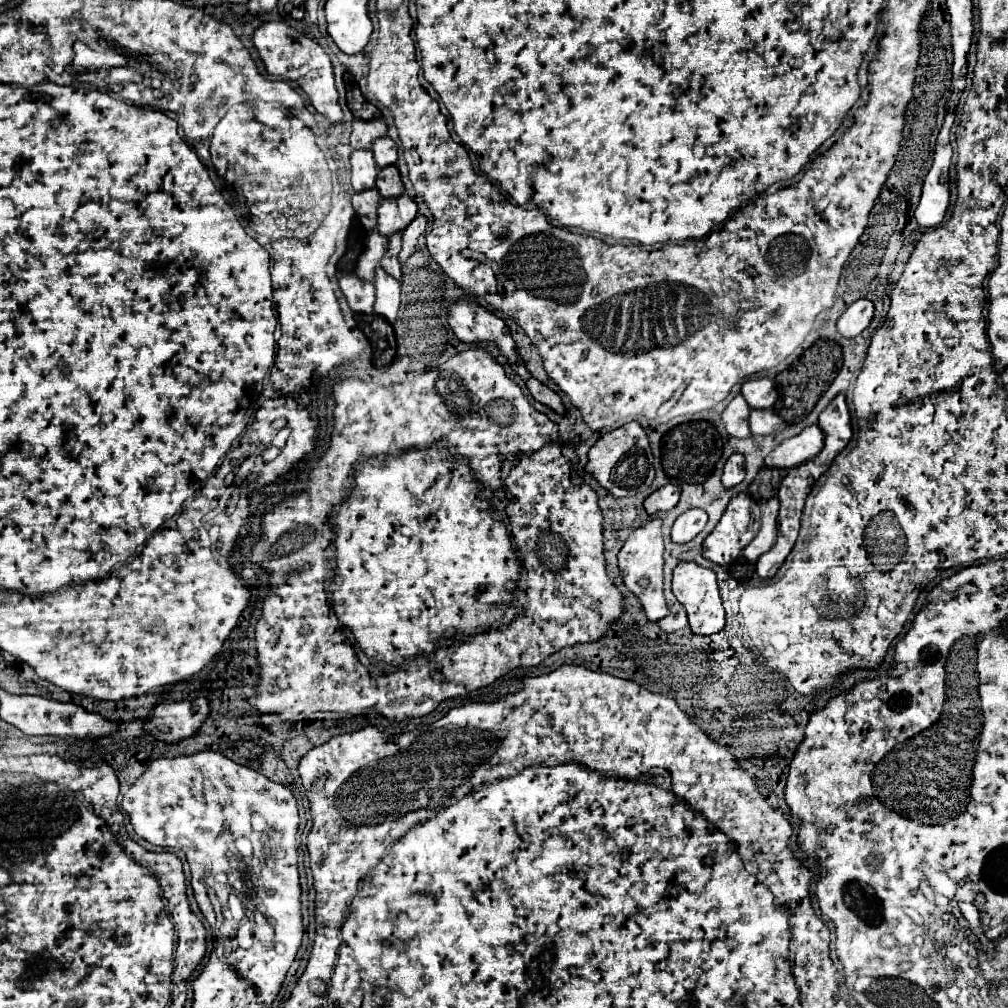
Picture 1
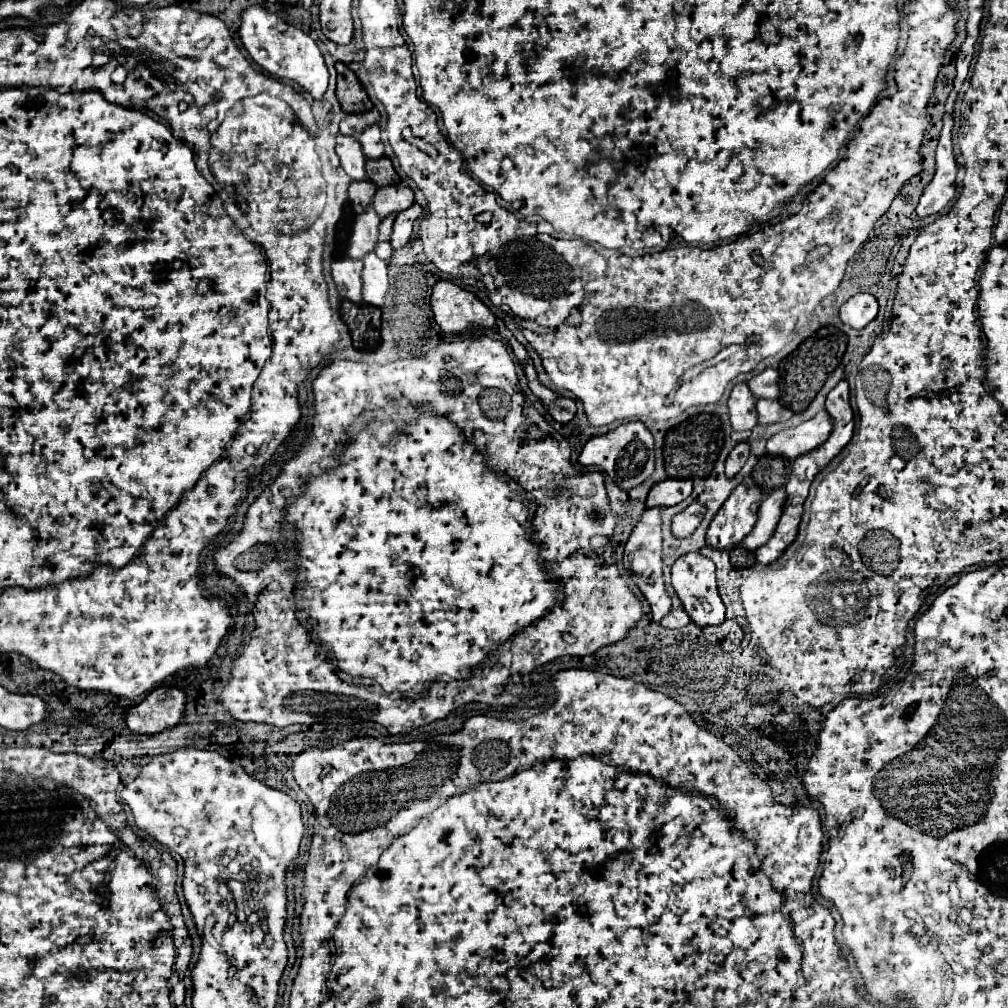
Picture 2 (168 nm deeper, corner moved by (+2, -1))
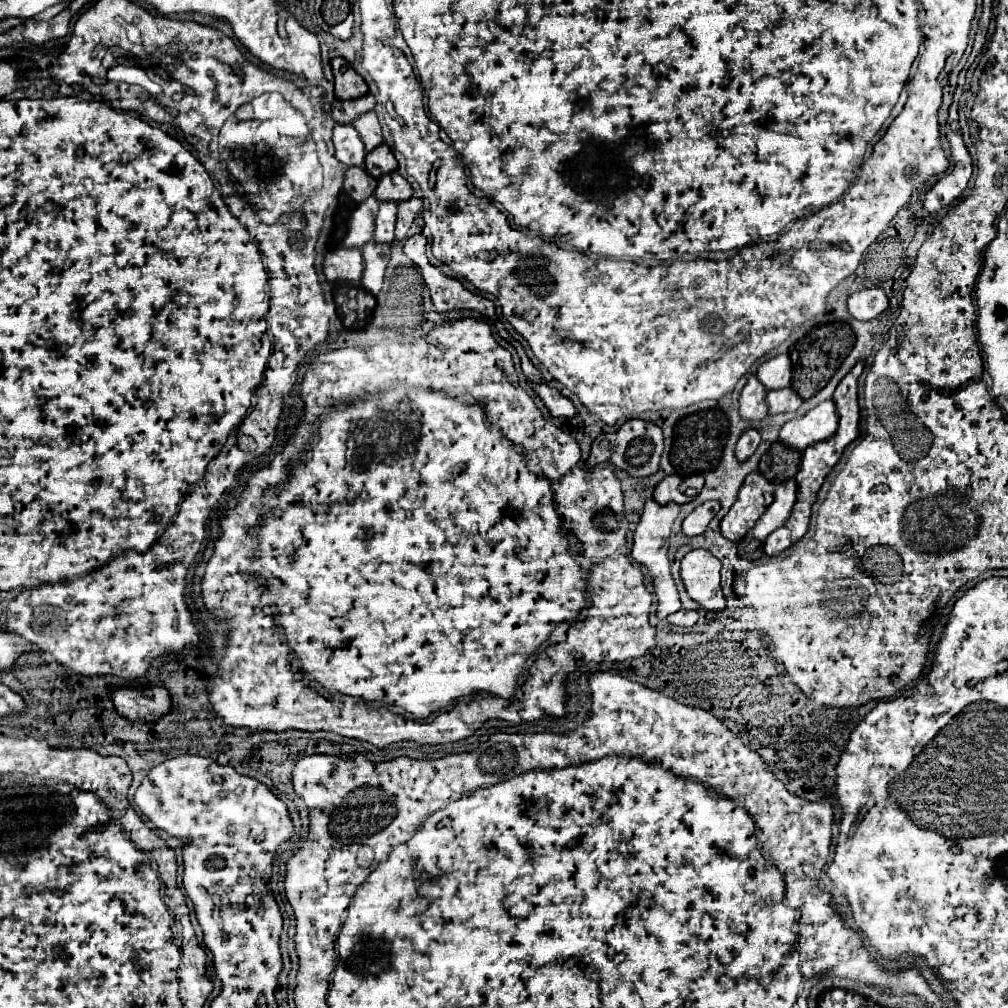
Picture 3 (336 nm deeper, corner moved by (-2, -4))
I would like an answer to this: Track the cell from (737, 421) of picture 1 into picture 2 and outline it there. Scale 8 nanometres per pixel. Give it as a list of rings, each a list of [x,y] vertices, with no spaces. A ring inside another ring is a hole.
[[[739,383],[733,387],[729,397],[729,415],[731,425],[737,431],[747,431],[757,425],[757,409],[755,409],[755,397],[747,383]]]

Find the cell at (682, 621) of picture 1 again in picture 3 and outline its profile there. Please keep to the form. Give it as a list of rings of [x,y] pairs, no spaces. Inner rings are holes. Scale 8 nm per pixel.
[[[681,608],[679,612],[667,616],[667,620],[669,620],[671,624],[681,626],[681,628],[691,628],[691,626],[697,622],[697,618],[699,618],[697,610],[685,610],[685,608]]]

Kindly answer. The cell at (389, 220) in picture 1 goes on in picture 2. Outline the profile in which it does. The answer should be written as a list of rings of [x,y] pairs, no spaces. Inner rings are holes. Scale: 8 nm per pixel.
[[[399,183],[379,187],[373,195],[373,207],[377,209],[379,217],[387,217],[389,213],[399,213],[413,205],[413,191],[411,187]]]

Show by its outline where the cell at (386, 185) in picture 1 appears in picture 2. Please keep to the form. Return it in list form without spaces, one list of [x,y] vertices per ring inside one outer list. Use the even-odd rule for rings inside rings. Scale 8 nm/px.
[[[379,157],[377,161],[369,159],[367,165],[365,165],[365,171],[367,171],[367,177],[369,177],[377,187],[393,185],[393,183],[399,181],[399,175],[395,173],[389,157]]]

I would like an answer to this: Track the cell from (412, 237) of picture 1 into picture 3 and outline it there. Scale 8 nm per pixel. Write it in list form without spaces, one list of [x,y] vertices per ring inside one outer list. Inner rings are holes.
[[[413,196],[413,198],[405,200],[405,202],[399,202],[395,240],[399,240],[399,242],[405,240],[407,232],[409,232],[409,228],[411,228],[411,224],[413,224],[413,220],[415,220],[415,216],[417,216],[417,212],[421,210],[421,206],[423,206],[423,202],[421,202],[417,196]]]

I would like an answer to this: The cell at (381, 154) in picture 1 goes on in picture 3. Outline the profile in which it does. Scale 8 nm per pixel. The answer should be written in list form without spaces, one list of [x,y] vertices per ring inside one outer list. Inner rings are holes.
[[[367,112],[367,114],[359,116],[359,118],[353,122],[353,126],[355,126],[355,130],[361,134],[367,152],[371,152],[373,148],[377,148],[377,146],[383,144],[381,126],[379,126],[379,120],[377,120],[375,112]]]

